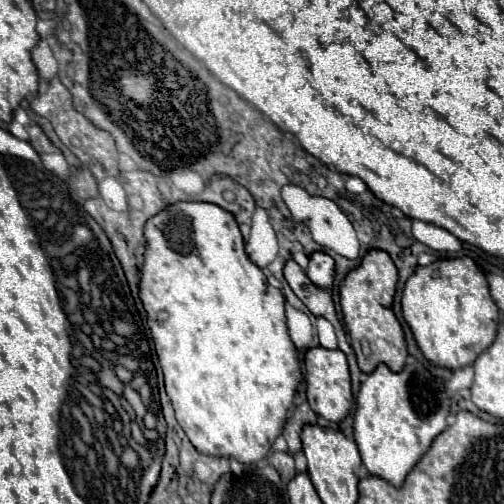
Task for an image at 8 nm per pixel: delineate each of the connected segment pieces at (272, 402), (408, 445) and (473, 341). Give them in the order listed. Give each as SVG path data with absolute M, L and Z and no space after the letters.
M175 202L171 206L165 206L159 214L151 216L145 222L145 242L147 242L147 248L145 248L145 260L143 260L143 268L141 268L141 280L139 280L139 298L147 312L147 324L149 324L151 338L153 338L153 344L157 350L157 358L159 358L159 364L161 364L161 370L165 376L165 390L173 402L179 426L185 430L191 444L203 454L227 456L227 458L235 456L239 462L247 462L247 464L259 462L263 456L269 454L273 440L283 430L287 410L291 408L297 384L301 380L297 348L285 326L283 292L279 288L273 288L267 282L267 276L263 274L263 270L259 266L255 266L255 262L251 262L251 258L247 258L245 242L243 242L243 236L241 236L241 230L239 230L235 218L231 218L231 214L227 214L227 210L223 210L217 204Z
M409 362L401 372L379 364L359 388L353 424L353 438L369 474L381 476L393 486L401 486L433 438L447 428L449 412L451 396L447 394L447 386L443 378L431 372L429 362Z
M469 256L417 266L405 284L401 306L425 358L453 370L471 364L497 334L499 308L489 294L485 272Z

